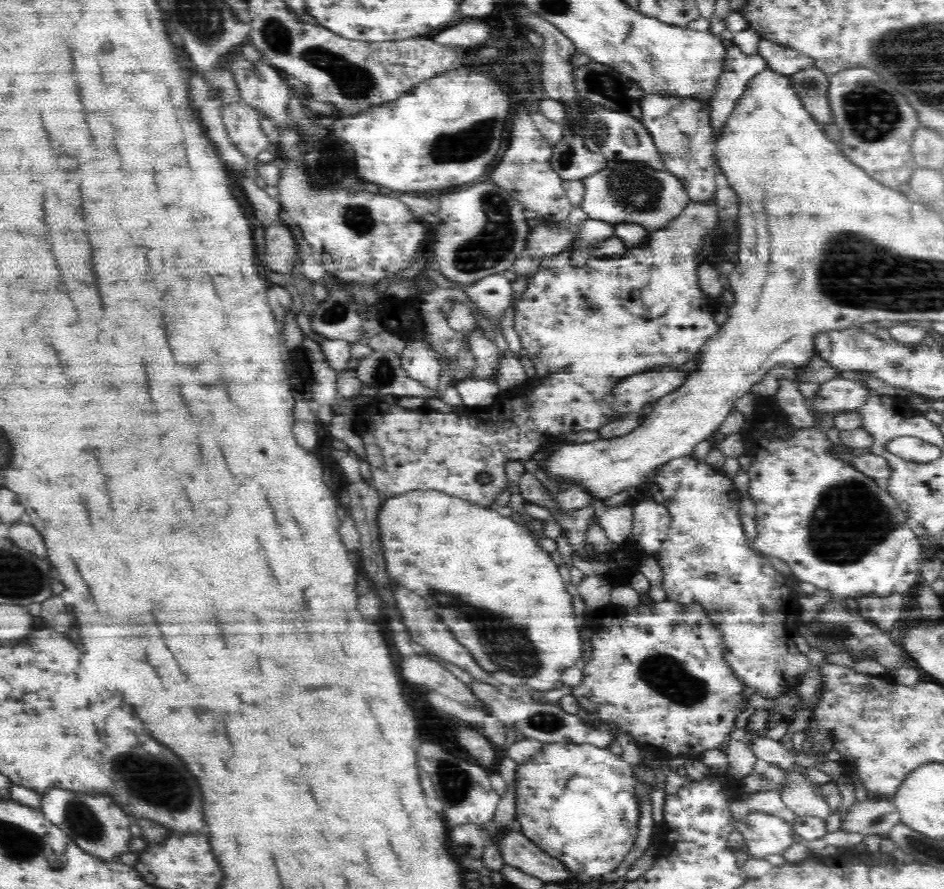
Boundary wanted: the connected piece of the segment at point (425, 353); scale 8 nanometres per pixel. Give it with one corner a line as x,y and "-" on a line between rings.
406,338
402,350
399,352
403,371
412,378
419,380
422,384
435,387
440,380
441,359
440,355
434,350
432,345
424,339
410,340

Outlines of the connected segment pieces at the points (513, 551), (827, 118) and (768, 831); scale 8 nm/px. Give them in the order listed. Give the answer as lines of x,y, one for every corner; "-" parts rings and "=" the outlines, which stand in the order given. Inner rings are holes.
410,490
410,492
404,492
404,494
396,494
396,496
388,496
382,504
380,504
380,510
378,510
378,514
376,514
376,522
378,522
378,532
380,532
380,544
382,544
382,552
384,552
384,558
386,558
386,566
388,566
388,574
400,584
400,586
404,586
406,590
410,590
412,594
416,594
416,596
422,596
422,598
426,598
426,600
430,600
430,602
434,602
434,610
436,610
436,614
444,620
444,624
452,630
453,634
456,634
456,638
460,638
459,642
464,644
469,650
472,650
472,654
476,654
474,658
484,667
484,669
488,670
493,676
493,681
498,680
498,687
500,688
500,682
502,684
510,684
510,686
518,686
518,684
528,684
528,688
532,686
532,688
538,688
538,690
550,690
554,689
556,683
561,681
560,678
562,676
562,672
564,672
567,668
574,667
576,660
581,656
581,641
580,641
580,630
578,629
578,624
576,624
576,615
573,612
573,608
571,606
572,597
566,592
566,585
563,580
560,580
560,576
558,576
558,568
552,562
551,556
546,554
540,547
539,541
534,541
534,537
531,535
530,529
526,525
516,524
513,520
509,518
502,518
495,509
488,509
477,505
476,503
470,502
468,499
457,497
456,495
451,495
450,493
446,493
446,491
442,490
-
438,596
446,596
446,598
450,598
450,602
448,604
440,604
440,598
=
808,68
789,77
797,97
812,118
821,126
834,124
834,113
828,98
830,74
818,68
=
748,809
745,813
731,811
727,821
731,832
744,837
744,850
752,857
779,854
794,843
792,826
760,809

